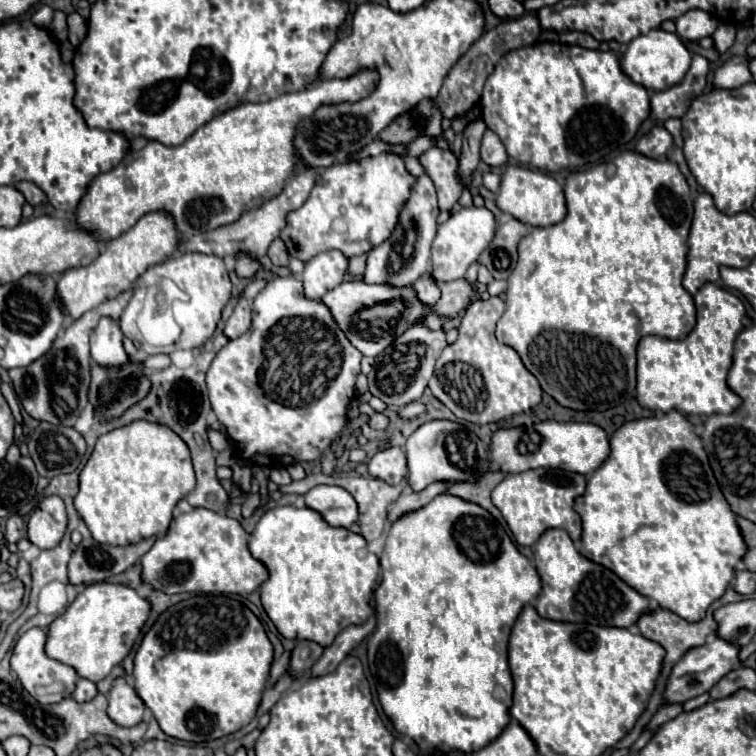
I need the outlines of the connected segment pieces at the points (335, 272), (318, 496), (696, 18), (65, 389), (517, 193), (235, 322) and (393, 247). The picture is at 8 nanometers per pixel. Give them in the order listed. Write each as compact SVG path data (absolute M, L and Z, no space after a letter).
M337 250L321 252L313 260L305 264L305 270L301 274L303 286L305 286L305 296L307 298L323 298L325 292L333 290L337 284L343 282L345 272L347 272L349 260L341 256Z
M315 486L305 498L307 506L323 514L331 526L349 528L359 518L355 498L341 486Z
M689 10L685 16L675 20L675 26L677 26L677 36L681 40L699 40L711 36L717 28L717 22L707 12Z
M123 292L113 300L105 300L101 306L85 312L81 318L71 320L65 328L63 334L57 336L53 348L49 350L47 356L35 360L27 368L13 368L9 370L15 394L23 406L23 410L43 422L51 424L63 424L63 426L73 426L77 416L83 412L87 406L87 390L89 390L89 334L97 326L97 320L103 316L113 316L115 320L121 316L123 308L127 306L131 298L131 292Z
M509 166L501 178L497 206L529 226L553 226L567 216L563 186L545 172L535 172L521 166Z
M241 298L233 310L233 314L229 316L229 320L225 322L225 336L227 338L237 338L241 334L245 334L251 326L251 304Z
M423 174L415 180L411 188L411 196L405 202L405 208L401 208L397 228L391 232L389 240L385 240L385 244L379 244L377 248L373 248L373 252L369 252L363 280L369 284L389 282L395 286L409 286L419 276L423 276L431 260L431 242L437 232L437 216L439 216L439 208L437 208L435 184L429 176Z

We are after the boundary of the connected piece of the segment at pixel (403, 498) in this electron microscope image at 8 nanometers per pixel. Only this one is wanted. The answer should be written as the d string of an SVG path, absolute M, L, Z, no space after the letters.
M437 482L437 484L427 486L423 492L401 494L401 496L395 500L393 508L389 510L389 514L387 514L389 524L391 524L391 522L395 522L395 520L399 520L401 516L405 516L405 514L409 514L409 512L415 512L415 510L423 508L425 504L429 504L429 502L431 502L437 494L441 494L441 492L443 492L443 490L447 490L449 486L451 486L449 482Z

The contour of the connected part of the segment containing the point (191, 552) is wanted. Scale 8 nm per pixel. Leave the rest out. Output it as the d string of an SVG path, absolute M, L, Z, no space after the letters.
M205 508L177 514L169 532L143 556L143 580L165 594L213 592L249 596L269 578L269 572L247 550L247 538L249 534L243 526L225 514Z

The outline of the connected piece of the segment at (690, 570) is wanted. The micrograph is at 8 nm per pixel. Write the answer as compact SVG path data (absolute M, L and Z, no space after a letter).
M671 410L671 412L667 412L661 418L641 418L641 420L633 420L633 422L623 424L611 436L611 454L609 454L609 458L587 478L587 490L585 490L585 494L575 500L575 512L583 520L581 554L585 558L589 558L589 560L593 560L593 562L597 562L597 564L613 570L623 582L627 582L639 594L643 594L643 596L647 596L651 600L657 600L661 604L661 608L671 610L671 612L675 612L677 616L681 616L681 618L685 618L689 622L703 620L707 608L725 594L727 586L731 584L731 580L735 576L735 566L741 562L741 558L747 552L747 544L745 544L743 534L741 534L741 530L737 526L735 514L729 508L725 496L721 496L721 488L719 488L719 484L717 484L717 480L713 476L713 470L709 466L707 454L705 454L703 444L701 444L701 438L695 434L693 424L683 414L679 414L677 410Z

